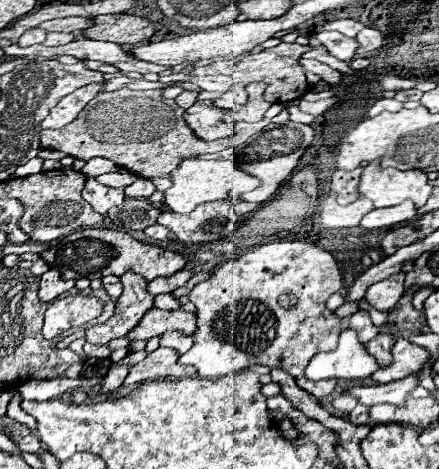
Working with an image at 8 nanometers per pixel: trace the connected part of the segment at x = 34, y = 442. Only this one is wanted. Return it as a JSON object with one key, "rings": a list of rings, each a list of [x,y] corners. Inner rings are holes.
{"rings":[[[25,435],[25,437],[21,437],[19,439],[19,449],[23,451],[23,453],[37,453],[39,449],[41,449],[41,443],[39,443],[39,439],[35,437],[35,435]]]}

